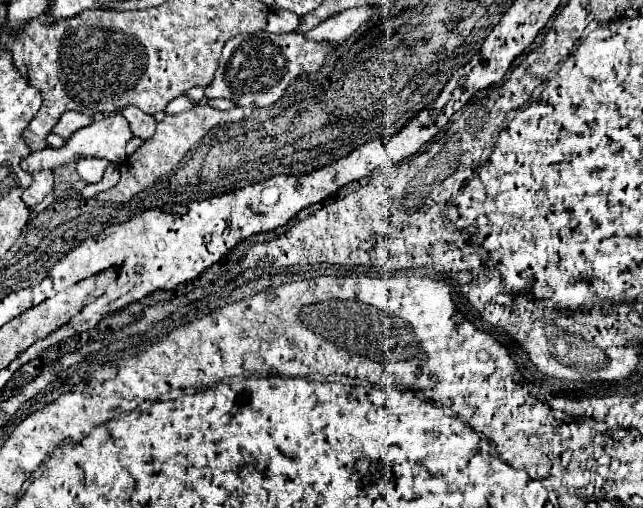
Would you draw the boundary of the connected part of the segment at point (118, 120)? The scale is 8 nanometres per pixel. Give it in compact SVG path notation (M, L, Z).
M120 113L110 115L110 117L98 117L90 127L84 127L82 131L74 133L64 147L60 147L60 149L48 147L46 151L36 151L36 153L28 155L22 161L22 169L30 171L30 173L36 173L36 171L42 171L42 169L58 169L58 167L64 167L68 163L76 163L82 157L98 157L98 159L106 159L110 163L112 161L124 161L126 159L124 149L126 149L126 143L130 139L132 139L130 125Z

